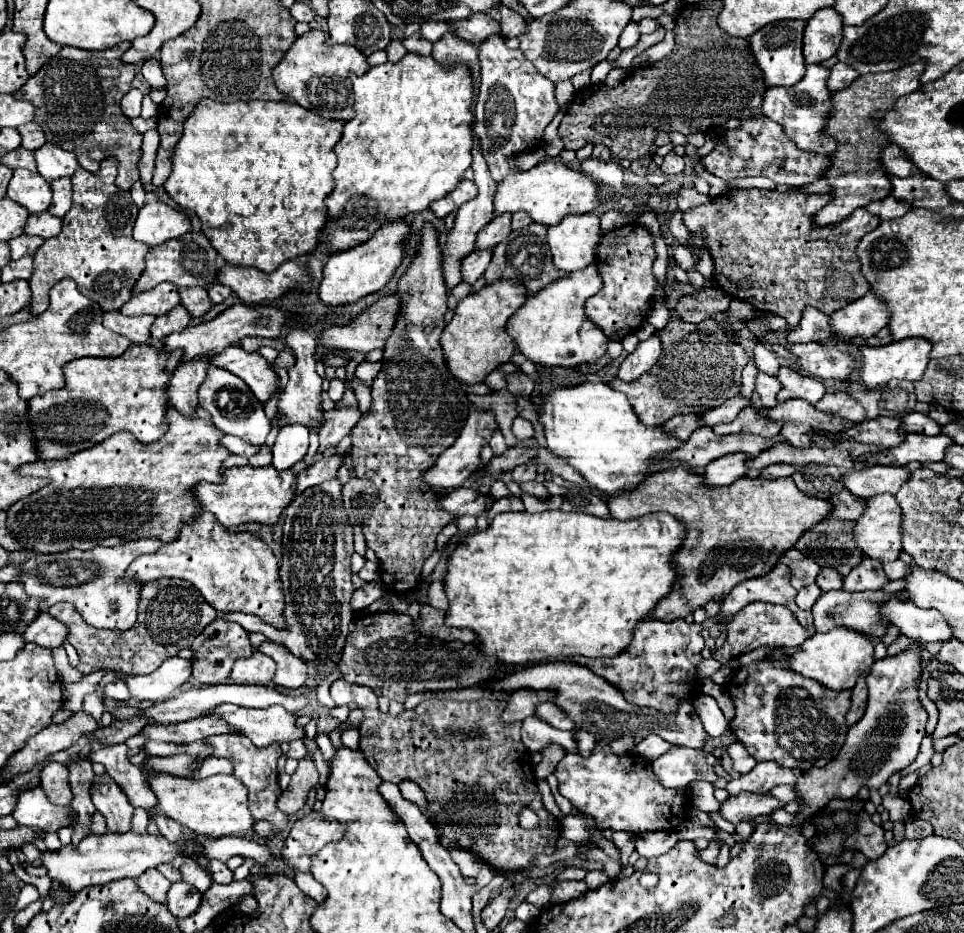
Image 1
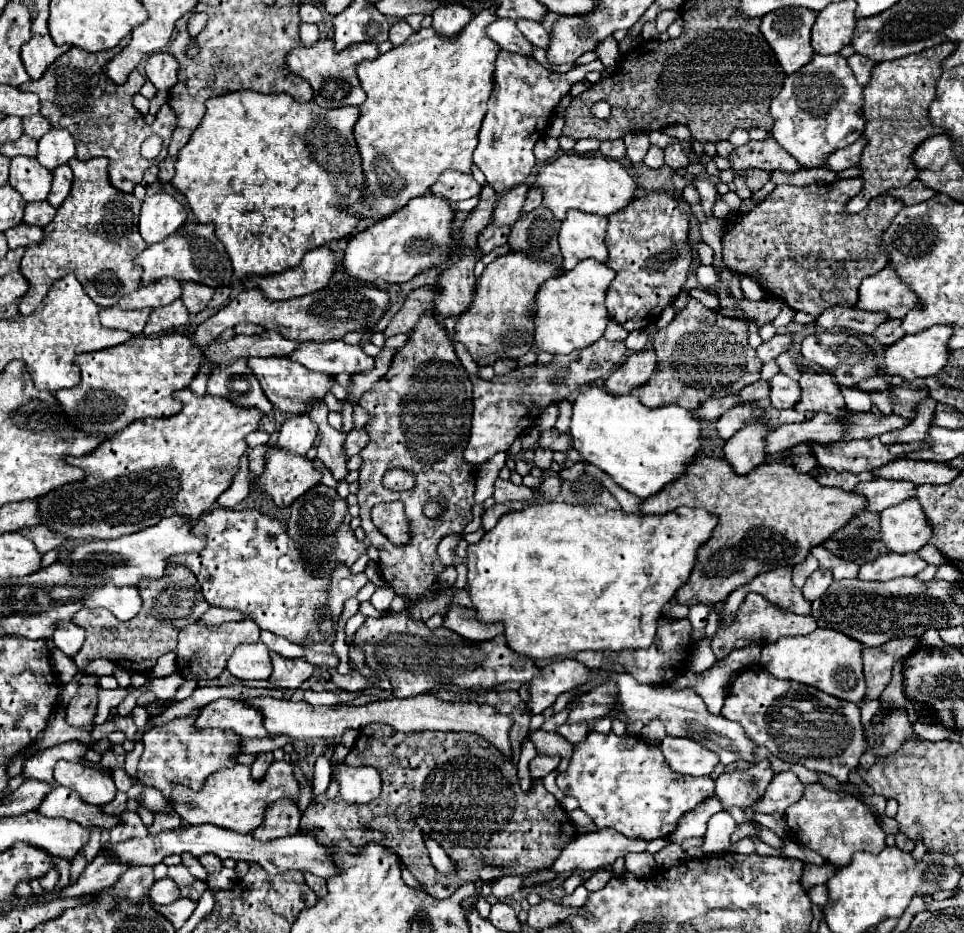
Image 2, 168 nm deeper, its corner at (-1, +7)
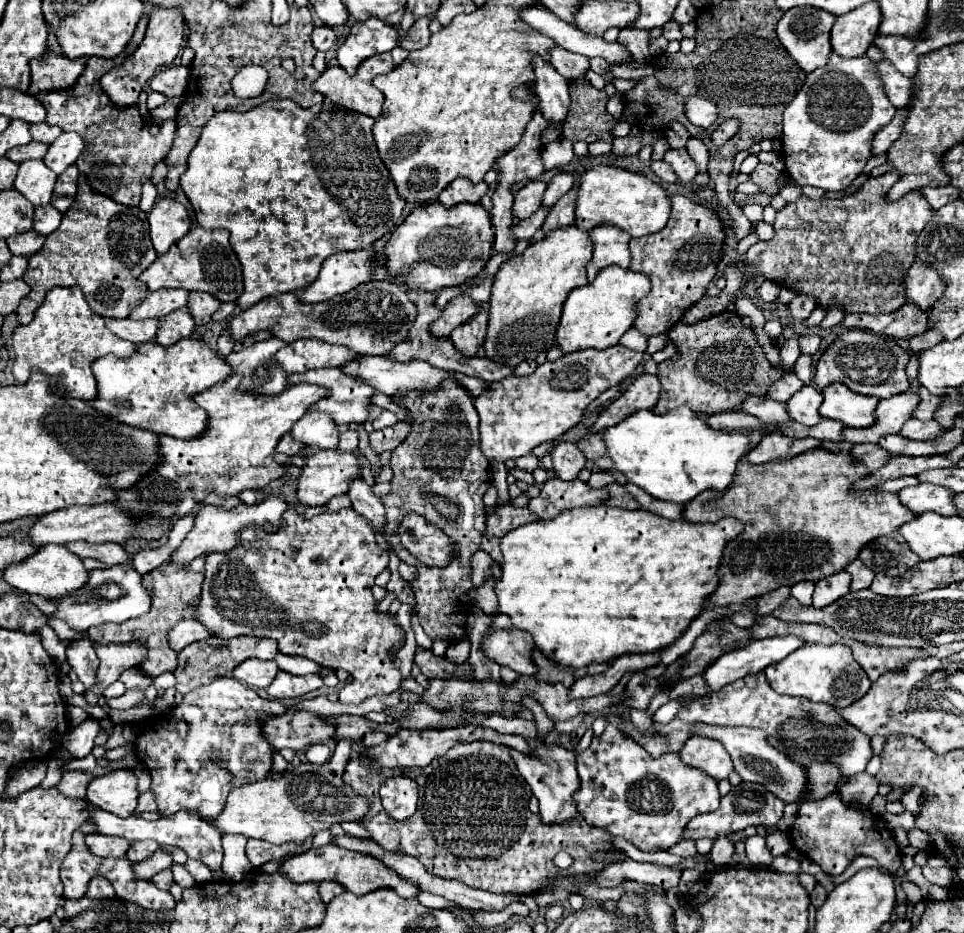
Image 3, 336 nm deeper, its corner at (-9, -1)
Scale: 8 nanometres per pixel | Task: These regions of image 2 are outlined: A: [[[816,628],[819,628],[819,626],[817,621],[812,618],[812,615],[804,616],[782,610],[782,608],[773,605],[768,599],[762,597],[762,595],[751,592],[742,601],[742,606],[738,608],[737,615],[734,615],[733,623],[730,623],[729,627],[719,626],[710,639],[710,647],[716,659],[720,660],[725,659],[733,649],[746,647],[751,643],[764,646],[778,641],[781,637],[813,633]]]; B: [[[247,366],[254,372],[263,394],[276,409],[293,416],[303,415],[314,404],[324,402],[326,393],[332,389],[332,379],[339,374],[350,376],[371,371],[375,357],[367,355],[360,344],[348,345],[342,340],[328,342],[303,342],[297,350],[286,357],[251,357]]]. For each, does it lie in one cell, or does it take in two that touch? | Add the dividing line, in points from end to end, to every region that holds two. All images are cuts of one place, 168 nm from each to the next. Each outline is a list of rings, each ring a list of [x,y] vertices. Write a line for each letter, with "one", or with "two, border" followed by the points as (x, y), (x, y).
A: one
B: two, border (289, 358), (300, 362), (312, 370), (335, 375)

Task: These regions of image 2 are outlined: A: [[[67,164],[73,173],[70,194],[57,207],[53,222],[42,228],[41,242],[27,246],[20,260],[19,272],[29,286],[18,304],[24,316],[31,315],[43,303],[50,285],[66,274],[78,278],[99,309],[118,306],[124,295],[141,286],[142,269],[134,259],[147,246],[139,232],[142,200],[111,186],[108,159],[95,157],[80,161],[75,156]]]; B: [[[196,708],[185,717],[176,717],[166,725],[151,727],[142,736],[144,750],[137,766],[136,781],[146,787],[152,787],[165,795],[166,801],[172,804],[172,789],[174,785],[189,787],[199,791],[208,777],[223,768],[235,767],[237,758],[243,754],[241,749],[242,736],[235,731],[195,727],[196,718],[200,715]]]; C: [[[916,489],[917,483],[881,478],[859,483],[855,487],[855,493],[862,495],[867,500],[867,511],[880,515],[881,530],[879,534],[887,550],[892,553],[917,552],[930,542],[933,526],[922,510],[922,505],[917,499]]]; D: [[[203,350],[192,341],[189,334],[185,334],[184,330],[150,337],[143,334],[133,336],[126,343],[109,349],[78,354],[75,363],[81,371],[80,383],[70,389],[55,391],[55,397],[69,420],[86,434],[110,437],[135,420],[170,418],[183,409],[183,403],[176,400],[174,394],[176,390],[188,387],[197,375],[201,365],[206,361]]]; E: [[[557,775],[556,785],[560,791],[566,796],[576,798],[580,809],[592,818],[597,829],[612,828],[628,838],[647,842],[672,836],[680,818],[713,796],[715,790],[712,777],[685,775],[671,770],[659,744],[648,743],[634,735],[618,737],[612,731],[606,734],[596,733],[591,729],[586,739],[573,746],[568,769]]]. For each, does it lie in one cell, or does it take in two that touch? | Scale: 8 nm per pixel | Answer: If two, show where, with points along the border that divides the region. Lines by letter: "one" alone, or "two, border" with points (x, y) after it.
A: one
B: one
C: two, border (916, 498), (906, 498), (897, 504), (884, 508), (878, 513)
D: one
E: one

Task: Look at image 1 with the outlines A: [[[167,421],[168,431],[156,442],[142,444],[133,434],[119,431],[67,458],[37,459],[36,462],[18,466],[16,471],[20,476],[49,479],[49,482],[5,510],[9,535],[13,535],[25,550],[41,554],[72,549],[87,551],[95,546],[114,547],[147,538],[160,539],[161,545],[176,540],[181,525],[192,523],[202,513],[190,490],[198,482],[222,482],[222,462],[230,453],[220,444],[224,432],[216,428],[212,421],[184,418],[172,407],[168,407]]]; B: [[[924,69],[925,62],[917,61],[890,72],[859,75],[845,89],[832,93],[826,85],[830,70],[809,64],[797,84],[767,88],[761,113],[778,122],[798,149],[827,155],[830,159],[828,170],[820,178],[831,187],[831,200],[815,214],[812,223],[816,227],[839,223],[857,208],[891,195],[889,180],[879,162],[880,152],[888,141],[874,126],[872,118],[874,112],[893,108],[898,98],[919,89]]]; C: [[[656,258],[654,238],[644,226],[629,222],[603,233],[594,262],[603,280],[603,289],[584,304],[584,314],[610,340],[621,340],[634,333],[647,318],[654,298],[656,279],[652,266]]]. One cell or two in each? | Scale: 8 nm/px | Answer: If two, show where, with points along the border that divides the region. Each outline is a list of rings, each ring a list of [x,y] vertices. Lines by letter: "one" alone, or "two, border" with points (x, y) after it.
A: one
B: two, border (831, 92), (829, 112), (821, 132), (830, 136), (836, 146), (827, 155)
C: one

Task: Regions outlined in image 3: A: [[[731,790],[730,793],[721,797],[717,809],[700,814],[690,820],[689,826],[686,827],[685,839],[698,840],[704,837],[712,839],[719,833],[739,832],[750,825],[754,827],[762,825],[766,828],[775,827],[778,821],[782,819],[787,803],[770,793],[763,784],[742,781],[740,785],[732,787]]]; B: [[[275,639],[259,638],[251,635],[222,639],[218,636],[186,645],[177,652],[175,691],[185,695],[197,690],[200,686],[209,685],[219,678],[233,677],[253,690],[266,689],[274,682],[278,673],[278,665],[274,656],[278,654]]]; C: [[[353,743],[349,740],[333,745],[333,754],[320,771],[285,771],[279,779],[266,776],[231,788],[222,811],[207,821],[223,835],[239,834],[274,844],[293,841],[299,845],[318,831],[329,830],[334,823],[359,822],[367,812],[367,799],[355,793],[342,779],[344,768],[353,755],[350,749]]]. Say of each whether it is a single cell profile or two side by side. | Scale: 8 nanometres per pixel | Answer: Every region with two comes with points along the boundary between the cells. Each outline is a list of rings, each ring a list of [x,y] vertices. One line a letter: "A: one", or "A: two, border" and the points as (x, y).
A: one
B: two, border (272, 660), (254, 657), (246, 658), (231, 671), (231, 676)
C: one

